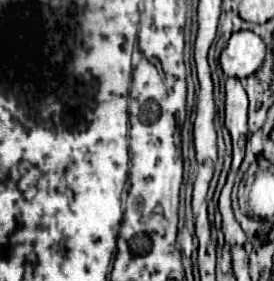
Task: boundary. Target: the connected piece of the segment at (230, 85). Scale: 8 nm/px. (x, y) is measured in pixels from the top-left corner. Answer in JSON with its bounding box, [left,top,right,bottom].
[225,78,247,176]

